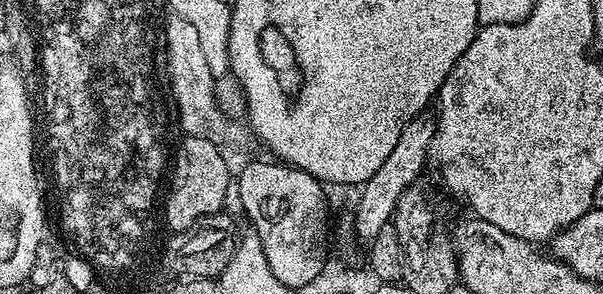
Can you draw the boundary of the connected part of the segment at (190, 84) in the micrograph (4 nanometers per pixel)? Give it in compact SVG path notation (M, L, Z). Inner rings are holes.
M172 19L166 27L166 71L170 91L178 111L182 133L189 137L208 139L219 147L242 143L248 137L247 128L239 121L223 115L215 101L215 77L209 70L205 54L201 50L197 30L187 20Z

